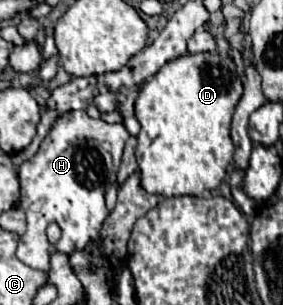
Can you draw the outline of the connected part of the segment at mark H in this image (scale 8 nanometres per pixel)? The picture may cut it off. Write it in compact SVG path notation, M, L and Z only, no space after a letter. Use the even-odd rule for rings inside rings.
M84 110L58 118L54 130L50 130L41 143L38 154L20 166L20 208L26 212L28 228L18 240L16 256L24 264L40 272L50 270L52 244L46 240L46 226L50 222L56 222L62 228L62 238L58 240L56 250L68 256L74 250L82 250L82 246L98 236L108 214L104 192L106 186L116 180L128 138L130 134L124 124L108 124L100 118L94 120ZM102 142L108 142L108 146Z

